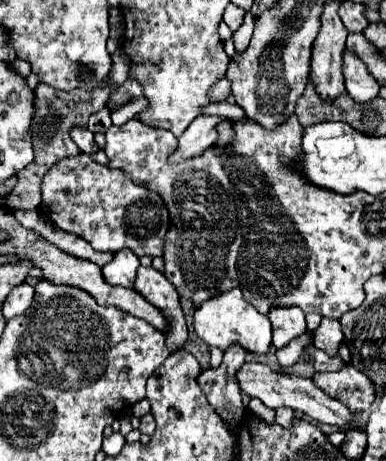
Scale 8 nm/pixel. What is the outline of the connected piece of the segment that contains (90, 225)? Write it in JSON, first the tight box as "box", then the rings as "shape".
{"box":[40,153,168,257],"shape":[[[80,153],[76,157],[68,157],[58,161],[42,181],[42,205],[40,215],[54,223],[62,231],[70,231],[82,239],[86,239],[96,251],[110,251],[116,253],[118,249],[132,249],[138,257],[162,257],[164,255],[164,235],[168,233],[168,209],[164,199],[158,193],[152,193],[146,185],[132,181],[122,169],[112,169],[106,165],[96,163],[90,155]]]}

